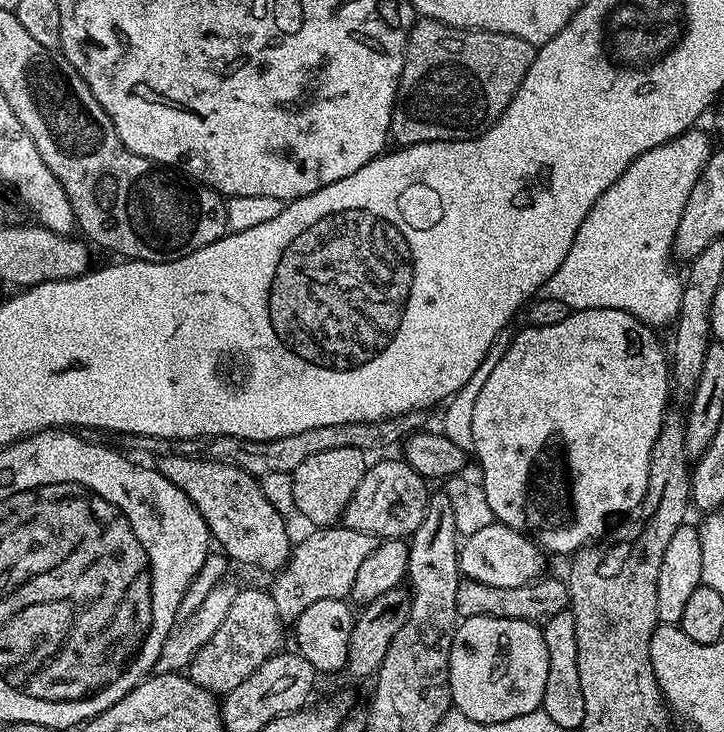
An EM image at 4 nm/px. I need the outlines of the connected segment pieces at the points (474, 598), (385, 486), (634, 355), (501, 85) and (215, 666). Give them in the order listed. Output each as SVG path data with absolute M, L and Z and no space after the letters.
M461 579L456 595L456 615L489 616L490 618L510 618L543 626L554 614L569 611L568 586L563 579L544 580L537 579L522 586L490 586L486 582Z
M404 458L398 460L380 460L369 467L364 473L362 482L358 482L358 490L354 490L354 498L346 506L342 517L343 527L350 530L369 532L377 538L408 538L422 526L422 518L426 518L428 497L430 495L429 481L420 476L418 470L407 463Z
M581 308L573 311L564 322L553 325L524 326L512 337L509 349L503 355L498 366L491 371L486 386L478 396L474 407L473 446L471 451L480 462L482 485L486 492L490 508L499 523L510 526L516 532L530 534L531 539L540 545L545 553L568 552L575 554L581 548L591 545L604 532L611 516L619 512L632 512L641 503L645 503L650 482L650 460L654 444L664 425L664 418L670 411L670 356L660 345L660 340L649 325L636 320L622 310L609 308Z
M417 19L404 47L404 65L396 91L396 105L392 107L391 139L397 145L407 146L439 140L472 140L480 136L499 122L535 57L534 45L514 34L484 32L480 28L451 28L437 20Z
M241 587L225 622L189 662L186 669L188 679L213 694L227 694L234 690L234 686L246 682L262 662L285 647L284 628L285 621L278 614L278 606L274 606L271 591Z

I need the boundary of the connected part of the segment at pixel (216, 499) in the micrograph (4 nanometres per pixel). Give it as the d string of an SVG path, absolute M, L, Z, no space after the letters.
M169 455L158 464L158 471L194 502L206 522L209 537L224 547L230 559L269 574L279 572L293 550L294 540L288 537L289 521L270 506L266 494L262 494L259 479L237 465L196 456Z

